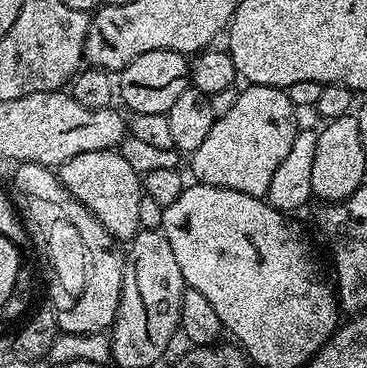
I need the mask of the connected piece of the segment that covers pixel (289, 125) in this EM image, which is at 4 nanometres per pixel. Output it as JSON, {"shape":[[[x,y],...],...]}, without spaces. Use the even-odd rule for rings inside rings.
{"shape":[[[248,85],[245,91],[216,116],[206,141],[191,152],[192,179],[211,187],[234,189],[247,195],[267,196],[274,169],[282,165],[298,130],[297,108],[293,107],[287,90],[279,87]]]}

